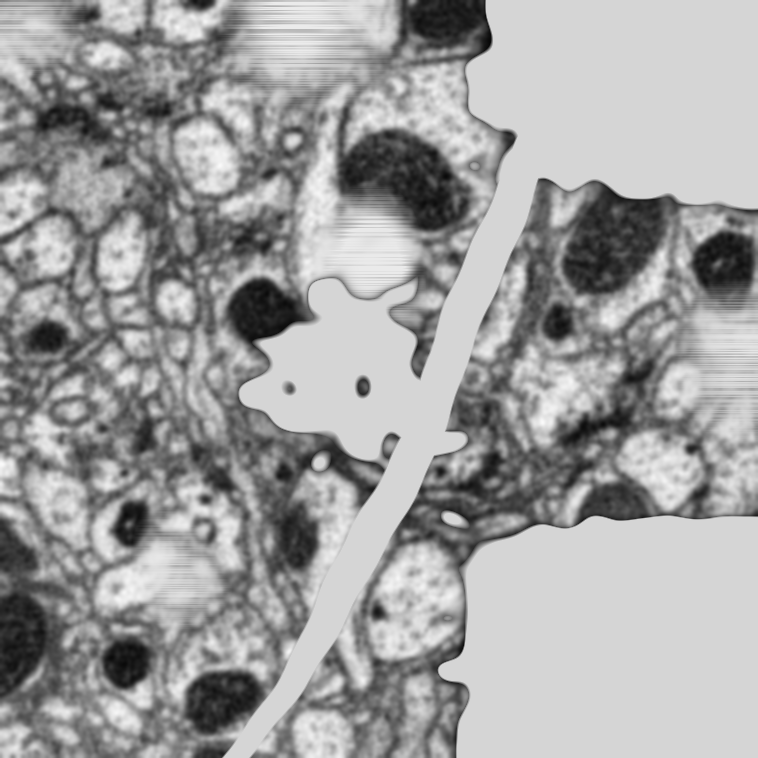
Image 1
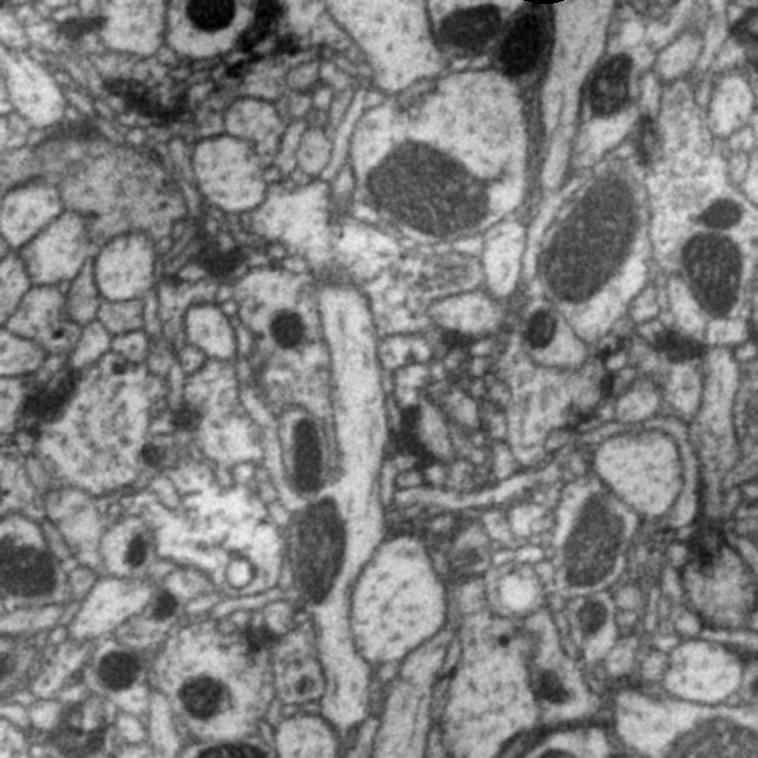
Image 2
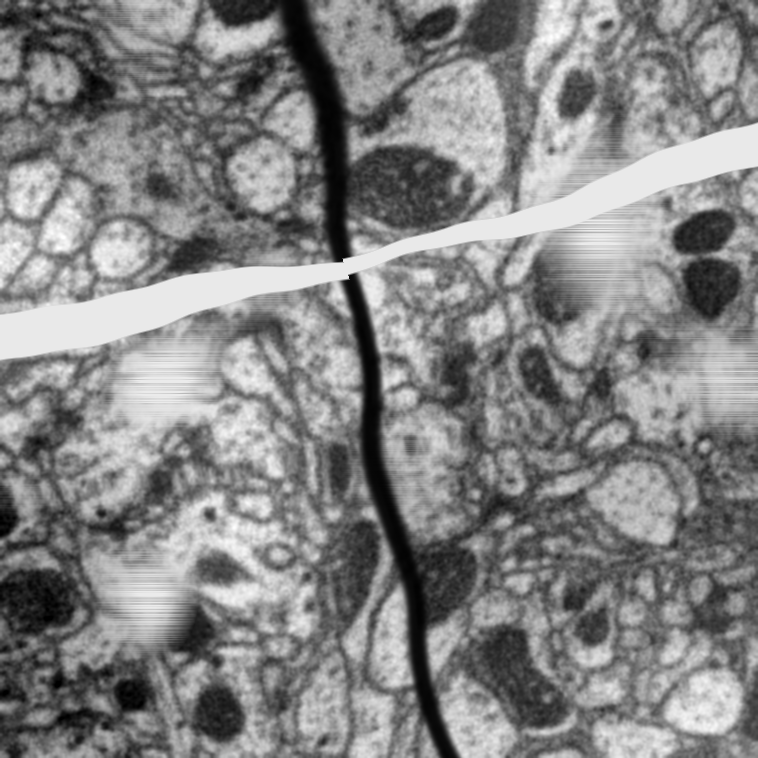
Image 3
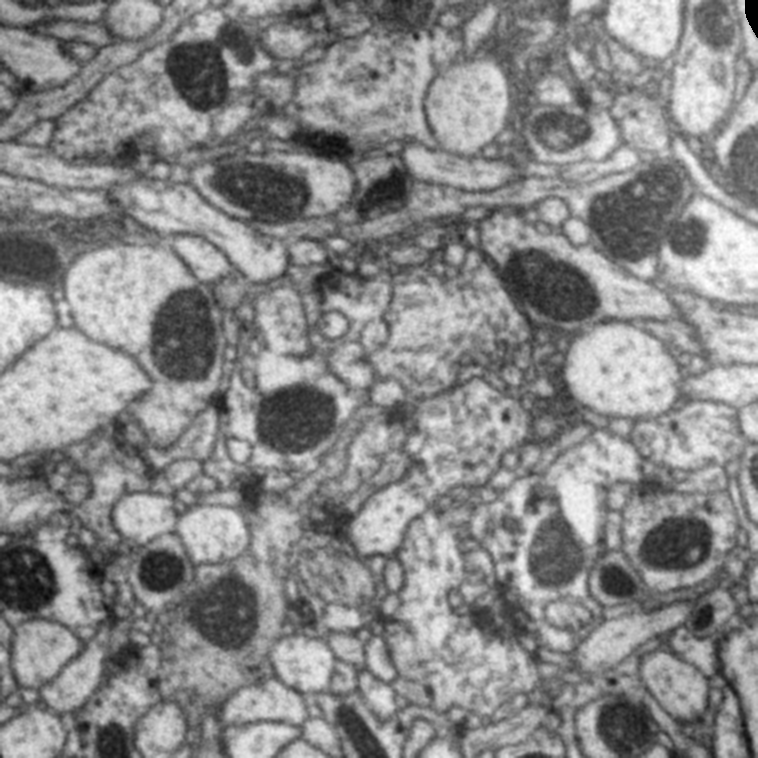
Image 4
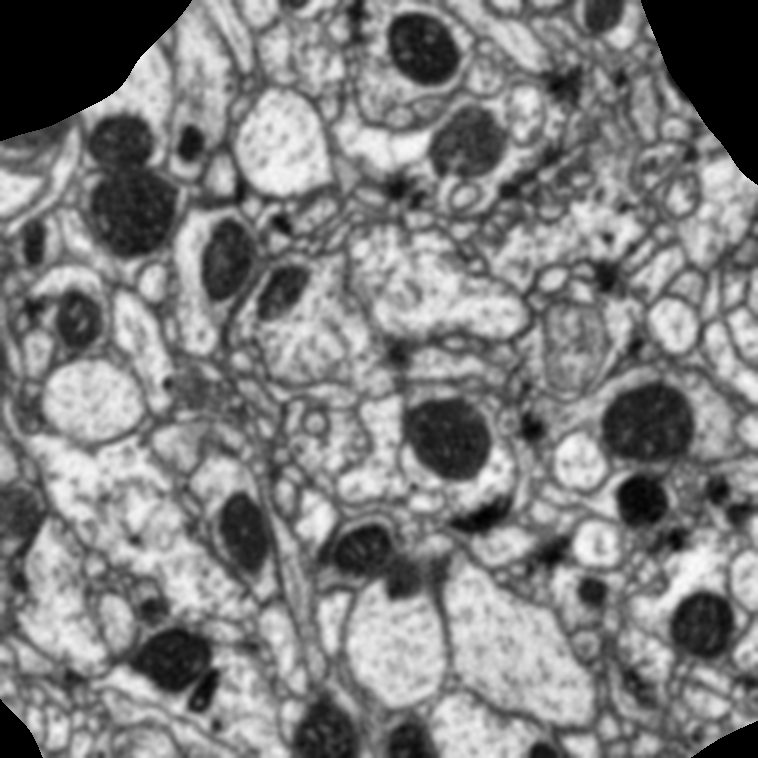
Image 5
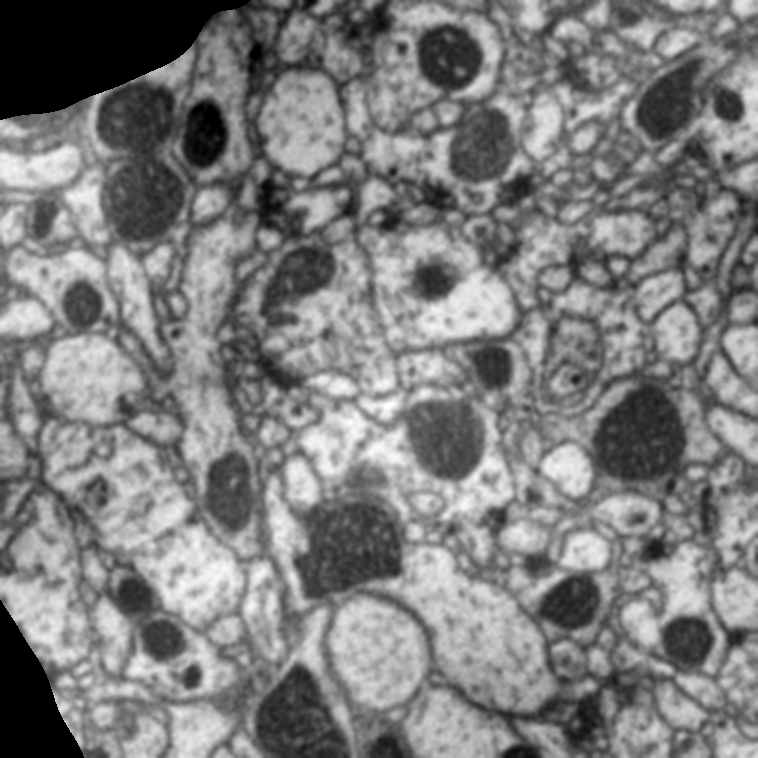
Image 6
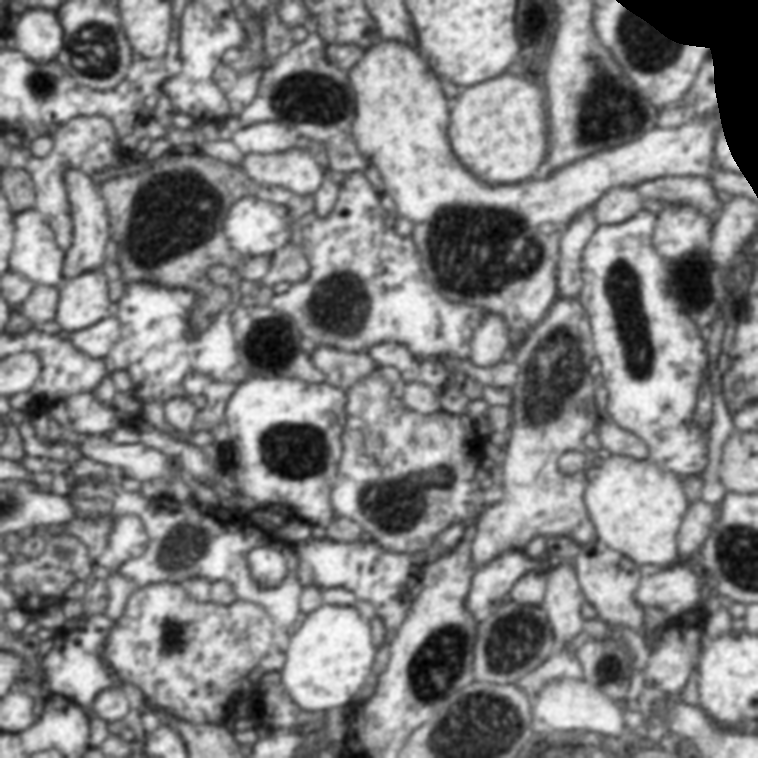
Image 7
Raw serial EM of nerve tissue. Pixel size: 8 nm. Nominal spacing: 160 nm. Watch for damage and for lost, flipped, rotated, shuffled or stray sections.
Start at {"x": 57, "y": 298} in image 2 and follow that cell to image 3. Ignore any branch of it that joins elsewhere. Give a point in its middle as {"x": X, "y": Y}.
{"x": 39, "y": 272}

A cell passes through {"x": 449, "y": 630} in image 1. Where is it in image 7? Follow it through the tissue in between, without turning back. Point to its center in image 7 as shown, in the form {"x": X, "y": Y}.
{"x": 331, "y": 655}

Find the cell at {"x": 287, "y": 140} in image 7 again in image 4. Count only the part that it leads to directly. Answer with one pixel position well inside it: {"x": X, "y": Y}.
{"x": 142, "y": 516}

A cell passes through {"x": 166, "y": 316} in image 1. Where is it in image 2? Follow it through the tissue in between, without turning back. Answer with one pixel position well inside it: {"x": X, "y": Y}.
{"x": 208, "y": 327}

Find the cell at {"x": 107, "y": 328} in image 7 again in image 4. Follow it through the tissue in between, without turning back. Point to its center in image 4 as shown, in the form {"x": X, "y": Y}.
{"x": 380, "y": 696}

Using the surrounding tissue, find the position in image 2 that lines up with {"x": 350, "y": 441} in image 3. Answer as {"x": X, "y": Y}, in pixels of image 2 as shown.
{"x": 317, "y": 423}

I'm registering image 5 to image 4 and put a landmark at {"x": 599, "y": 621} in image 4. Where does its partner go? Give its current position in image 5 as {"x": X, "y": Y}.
{"x": 513, "y": 81}

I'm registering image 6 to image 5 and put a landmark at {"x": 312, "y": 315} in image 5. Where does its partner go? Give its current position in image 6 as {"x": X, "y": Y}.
{"x": 316, "y": 311}

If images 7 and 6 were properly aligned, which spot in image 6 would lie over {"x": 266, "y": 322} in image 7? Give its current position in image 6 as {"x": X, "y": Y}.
{"x": 506, "y": 382}

